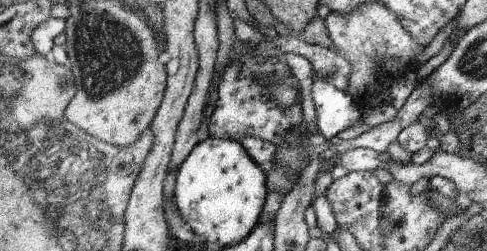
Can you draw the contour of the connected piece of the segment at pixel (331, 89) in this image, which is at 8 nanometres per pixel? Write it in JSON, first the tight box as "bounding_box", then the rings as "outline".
{"bounding_box":[312,73,361,140],"outline":[[[316,73],[312,96],[316,106],[318,129],[327,140],[361,121],[359,102],[353,99],[353,96],[317,77]]]}

